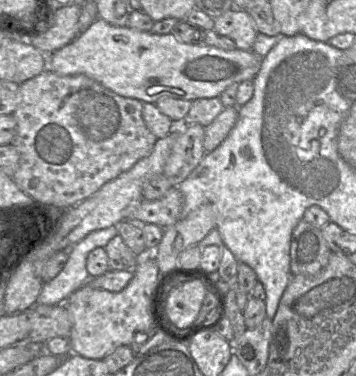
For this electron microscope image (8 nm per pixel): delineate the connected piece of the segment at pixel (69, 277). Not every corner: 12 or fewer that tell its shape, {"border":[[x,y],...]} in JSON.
{"border":[[116,226],[72,246],[60,273],[43,284],[37,303],[63,304],[89,280],[87,258],[119,235]]}

